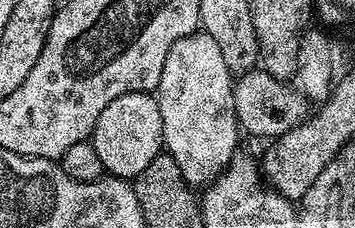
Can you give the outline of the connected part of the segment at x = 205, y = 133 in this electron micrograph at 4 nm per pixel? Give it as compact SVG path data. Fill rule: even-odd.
M203 33L179 39L170 49L166 65L162 67L162 81L158 81L154 94L162 113L163 150L180 166L182 179L192 189L203 188L215 181L237 154L236 146L240 143L242 128L235 113L233 84L233 72L228 70L217 39Z

